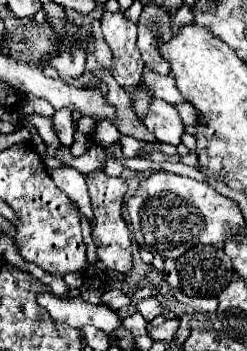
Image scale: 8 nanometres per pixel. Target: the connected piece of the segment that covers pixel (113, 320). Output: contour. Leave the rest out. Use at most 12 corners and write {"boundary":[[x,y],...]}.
{"boundary":[[55,293],[37,295],[53,323],[95,325],[107,335],[121,319],[105,305]]}

